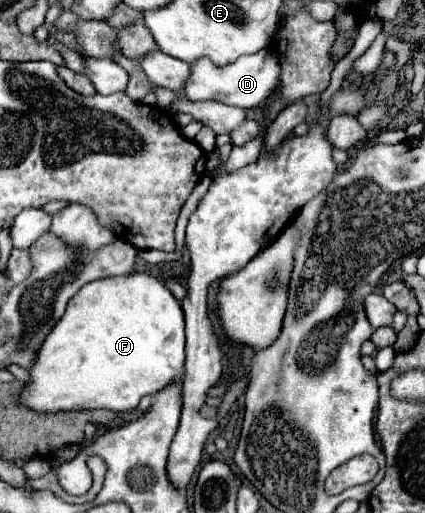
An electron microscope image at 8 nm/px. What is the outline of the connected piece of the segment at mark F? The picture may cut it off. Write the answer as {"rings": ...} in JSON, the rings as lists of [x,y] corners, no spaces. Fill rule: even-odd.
{"rings":[[[149,273],[107,277],[87,283],[69,301],[65,315],[47,335],[35,363],[29,369],[31,383],[21,395],[21,403],[39,413],[83,411],[83,409],[135,409],[141,397],[153,395],[183,379],[185,373],[185,321],[181,303],[165,287],[163,279]]]}

